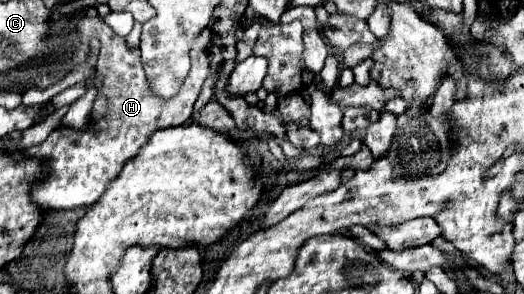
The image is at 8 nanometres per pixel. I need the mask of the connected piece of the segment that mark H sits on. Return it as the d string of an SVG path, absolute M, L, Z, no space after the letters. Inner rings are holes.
M80 17L78 29L76 29L76 35L82 41L80 49L72 57L62 61L60 71L56 75L52 75L52 77L42 75L40 79L36 79L34 87L46 89L46 87L54 85L56 81L60 81L66 75L66 71L70 71L74 65L84 63L88 59L88 51L90 51L88 43L94 33L100 35L102 49L98 55L96 75L92 79L86 79L86 83L88 83L88 87L94 87L100 77L100 93L94 99L94 107L90 113L90 119L92 119L90 129L98 129L98 133L94 133L90 129L76 131L76 129L68 129L68 127L56 127L52 131L52 135L48 135L46 141L26 149L26 153L30 157L42 159L50 167L48 177L42 181L36 181L34 189L32 189L34 203L46 211L64 211L64 209L94 205L104 195L108 183L114 177L118 177L118 171L124 167L124 163L134 159L134 155L138 155L138 151L148 143L148 139L154 131L184 125L192 117L192 109L200 95L202 83L212 75L210 55L206 55L206 47L212 45L212 31L206 29L194 39L194 45L190 51L192 69L186 75L184 83L180 85L178 93L170 99L162 99L152 91L152 87L146 79L138 49L130 51L126 47L126 41L122 37L114 37L112 29L102 19Z

